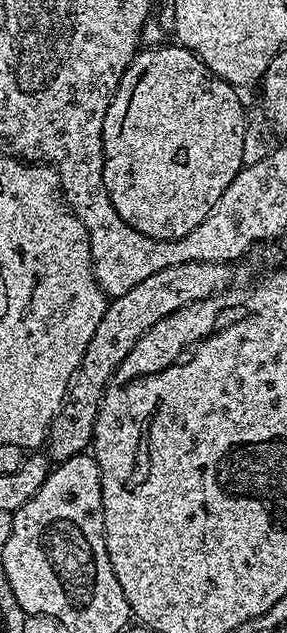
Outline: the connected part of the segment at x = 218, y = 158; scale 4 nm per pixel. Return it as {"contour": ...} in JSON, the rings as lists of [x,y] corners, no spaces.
{"contour":[[[186,46],[151,47],[148,51],[146,48],[133,57],[133,61],[119,79],[103,122],[105,189],[109,193],[109,201],[113,201],[113,209],[117,209],[117,213],[121,213],[121,221],[125,221],[130,227],[137,229],[137,233],[145,233],[145,237],[180,239],[193,233],[193,229],[197,229],[197,225],[201,225],[201,221],[205,221],[205,217],[209,217],[211,210],[221,201],[221,193],[225,193],[225,189],[229,189],[229,181],[233,181],[233,177],[237,177],[237,173],[245,166],[243,150],[249,124],[247,124],[247,115],[243,112],[243,103],[239,100],[239,95],[240,92],[236,88],[221,77],[214,75],[192,51],[187,50]]]}

